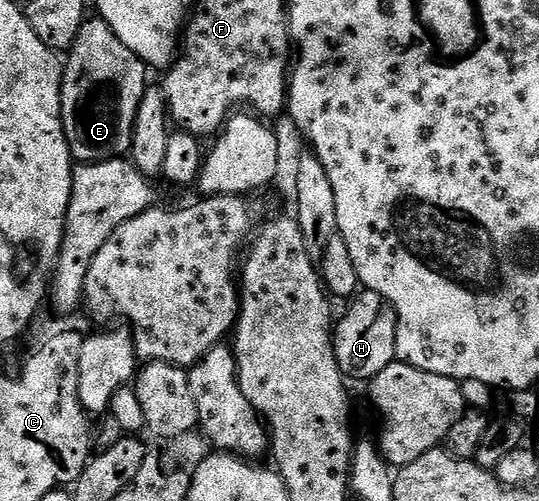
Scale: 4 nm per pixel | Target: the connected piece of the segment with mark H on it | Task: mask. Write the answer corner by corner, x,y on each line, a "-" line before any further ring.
364,290
357,293
351,299
348,311
344,319
337,321
334,326
332,346
336,350
336,359
340,365
340,371
349,379
365,378
371,380
382,372
382,368
397,361
396,356
396,314
381,294
375,294
372,290

